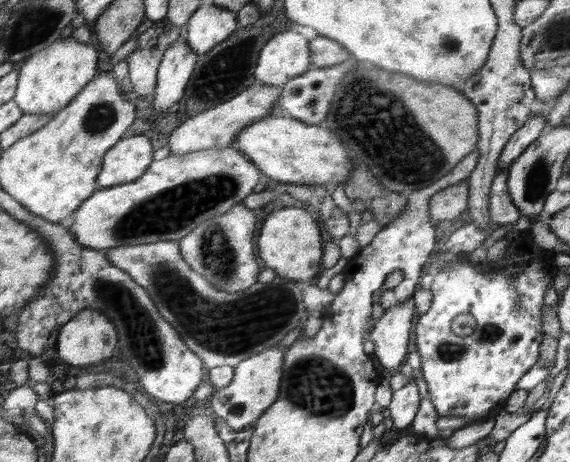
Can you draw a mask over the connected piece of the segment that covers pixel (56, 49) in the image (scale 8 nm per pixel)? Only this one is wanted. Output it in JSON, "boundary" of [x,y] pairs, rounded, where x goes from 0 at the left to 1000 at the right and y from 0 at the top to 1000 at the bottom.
{"boundary":[[[109,82],[63,119],[53,123],[37,147],[28,223],[42,245],[104,245],[146,203],[168,162],[175,141],[175,110],[158,93]]]}

